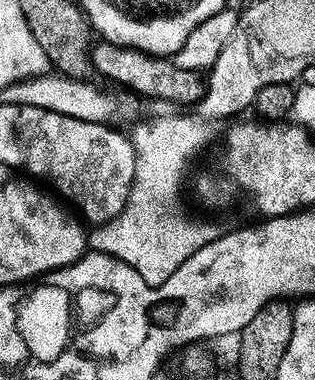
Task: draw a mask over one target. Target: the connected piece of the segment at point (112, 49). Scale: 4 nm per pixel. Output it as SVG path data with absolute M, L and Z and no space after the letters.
M98 41L92 47L93 69L99 75L118 82L118 87L145 98L158 98L161 102L170 102L177 108L193 108L205 95L207 78L202 71L187 71L177 67L172 60L165 56L144 54L142 50L133 50L130 46L116 46L113 42Z

